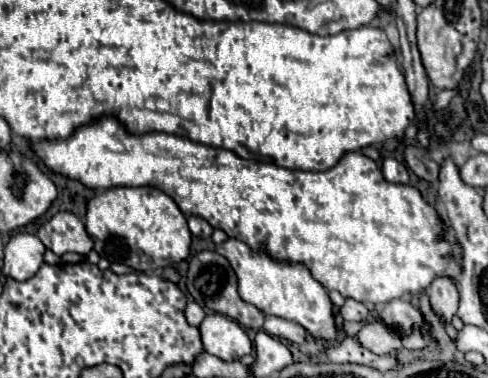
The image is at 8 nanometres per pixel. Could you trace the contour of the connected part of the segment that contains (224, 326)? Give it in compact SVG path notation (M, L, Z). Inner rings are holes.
M207 314L203 322L199 324L199 332L201 332L203 348L209 354L219 356L227 362L239 360L241 356L251 354L253 350L253 344L247 332L235 320L229 320L227 316Z

